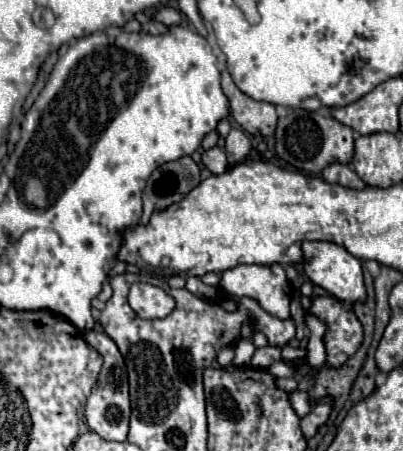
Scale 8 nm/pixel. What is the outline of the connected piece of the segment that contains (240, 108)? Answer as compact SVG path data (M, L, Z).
M221 61L221 87L229 99L231 117L235 119L235 123L241 129L245 129L247 133L253 133L253 129L257 129L261 135L275 133L275 127L277 127L275 107L265 101L255 101L249 95L245 95L243 91L239 91L237 85L233 83L229 71L225 69L223 61Z

